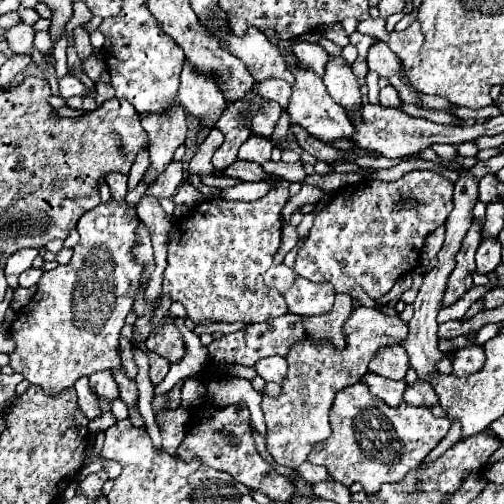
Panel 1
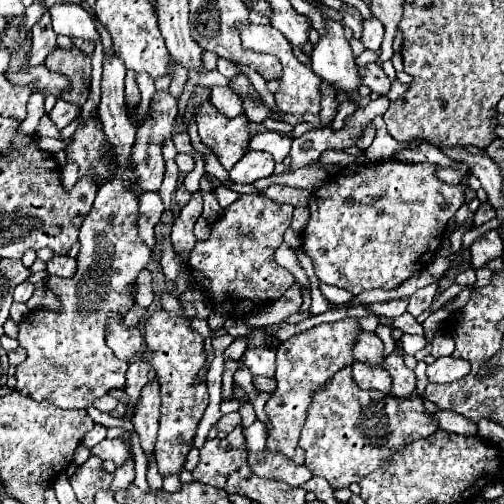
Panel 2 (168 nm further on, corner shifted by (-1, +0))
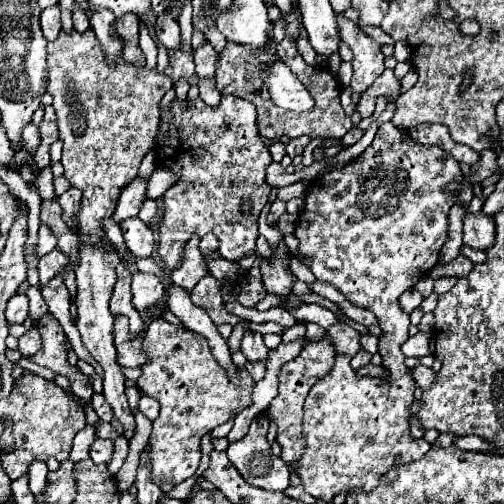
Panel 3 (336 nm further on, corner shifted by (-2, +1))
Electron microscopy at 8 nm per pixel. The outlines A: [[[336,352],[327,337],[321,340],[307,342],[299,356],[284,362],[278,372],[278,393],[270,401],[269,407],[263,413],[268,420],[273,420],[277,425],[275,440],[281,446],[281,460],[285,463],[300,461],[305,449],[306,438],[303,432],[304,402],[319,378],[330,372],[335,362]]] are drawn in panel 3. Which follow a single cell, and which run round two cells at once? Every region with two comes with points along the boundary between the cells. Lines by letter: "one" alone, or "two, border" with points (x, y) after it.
A: one

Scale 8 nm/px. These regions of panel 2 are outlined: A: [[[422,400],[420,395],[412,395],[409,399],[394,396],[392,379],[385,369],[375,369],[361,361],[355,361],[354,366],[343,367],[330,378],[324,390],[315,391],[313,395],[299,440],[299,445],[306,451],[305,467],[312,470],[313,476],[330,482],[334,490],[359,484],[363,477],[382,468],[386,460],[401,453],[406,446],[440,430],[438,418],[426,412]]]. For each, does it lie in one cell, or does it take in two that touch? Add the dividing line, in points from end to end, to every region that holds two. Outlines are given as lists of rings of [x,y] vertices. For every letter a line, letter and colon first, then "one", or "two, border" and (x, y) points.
A: two, border (351, 367), (353, 379), (361, 388), (375, 389), (384, 394), (392, 395)

